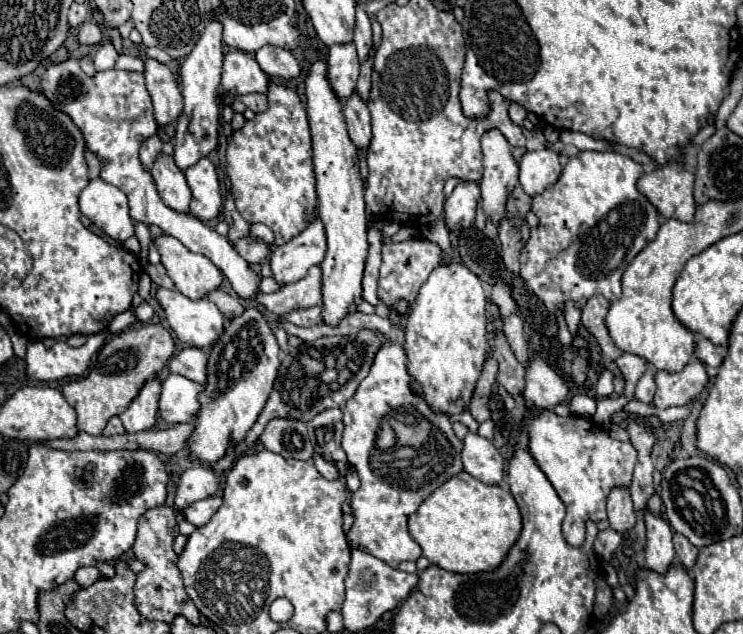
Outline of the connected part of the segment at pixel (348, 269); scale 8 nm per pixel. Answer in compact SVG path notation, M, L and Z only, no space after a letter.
M315 60L305 76L305 100L307 100L307 114L309 126L313 136L313 164L317 176L317 194L319 194L319 216L325 224L325 238L327 238L327 254L321 262L323 270L323 324L339 324L341 318L355 312L355 306L361 302L361 278L363 266L367 258L367 212L365 212L365 198L363 198L363 180L359 174L359 160L357 148L351 142L343 118L343 104L337 98L331 82L327 78L327 62Z

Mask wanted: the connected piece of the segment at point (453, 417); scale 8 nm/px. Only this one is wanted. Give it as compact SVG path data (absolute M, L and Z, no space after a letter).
M465 410L465 412L461 412L461 414L447 414L449 416L449 420L451 422L461 422L461 424L465 424L471 432L477 432L477 428L479 428L479 424L477 424L477 420L471 416L471 412L469 410Z

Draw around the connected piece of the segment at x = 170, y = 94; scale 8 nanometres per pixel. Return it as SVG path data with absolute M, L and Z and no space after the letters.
M145 56L143 76L145 76L145 86L153 100L155 120L163 126L175 122L179 112L183 110L183 96L171 70L165 64Z

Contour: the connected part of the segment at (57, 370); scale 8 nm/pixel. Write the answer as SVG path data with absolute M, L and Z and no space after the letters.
M103 331L87 337L86 343L78 348L69 346L65 340L57 340L51 348L45 348L43 342L29 342L25 354L25 374L33 380L61 380L65 377L82 377L89 367L92 356L105 344L110 332Z

